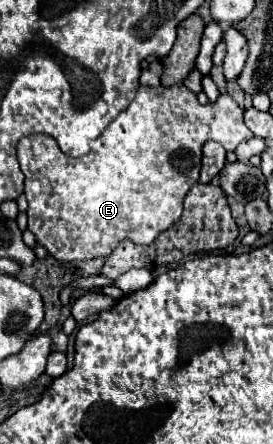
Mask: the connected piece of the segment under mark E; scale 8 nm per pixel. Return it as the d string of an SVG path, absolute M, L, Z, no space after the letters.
M184 84L170 88L140 86L136 100L108 124L108 128L92 142L86 156L66 156L56 140L46 134L22 138L18 142L18 162L26 176L24 194L28 200L28 230L36 236L36 242L60 262L110 256L122 240L132 240L144 246L152 244L160 232L168 230L182 216L184 196L194 182L198 182L202 144L213 140L228 152L254 136L244 124L242 112L244 110L230 94L220 94L214 104L202 106L196 94Z

